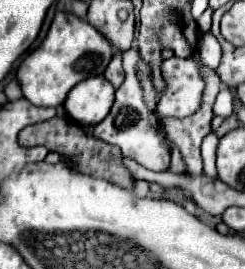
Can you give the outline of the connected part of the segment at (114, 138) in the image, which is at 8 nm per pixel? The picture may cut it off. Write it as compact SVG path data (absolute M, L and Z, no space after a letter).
M137 49L123 51L125 81L115 93L115 103L113 103L109 115L101 123L95 125L93 135L109 145L117 145L125 157L135 159L143 167L147 167L151 171L165 171L169 167L171 155L169 155L169 149L165 147L159 131L153 125L153 113L143 103L143 91L141 91L141 83L137 77L137 63L139 63Z

